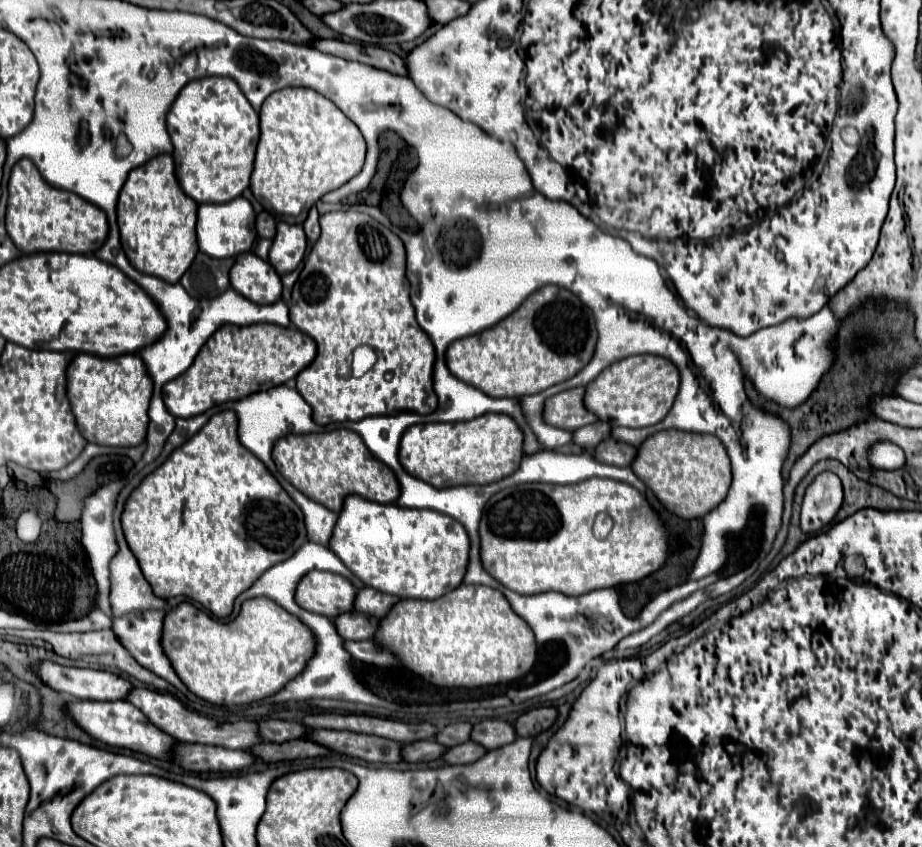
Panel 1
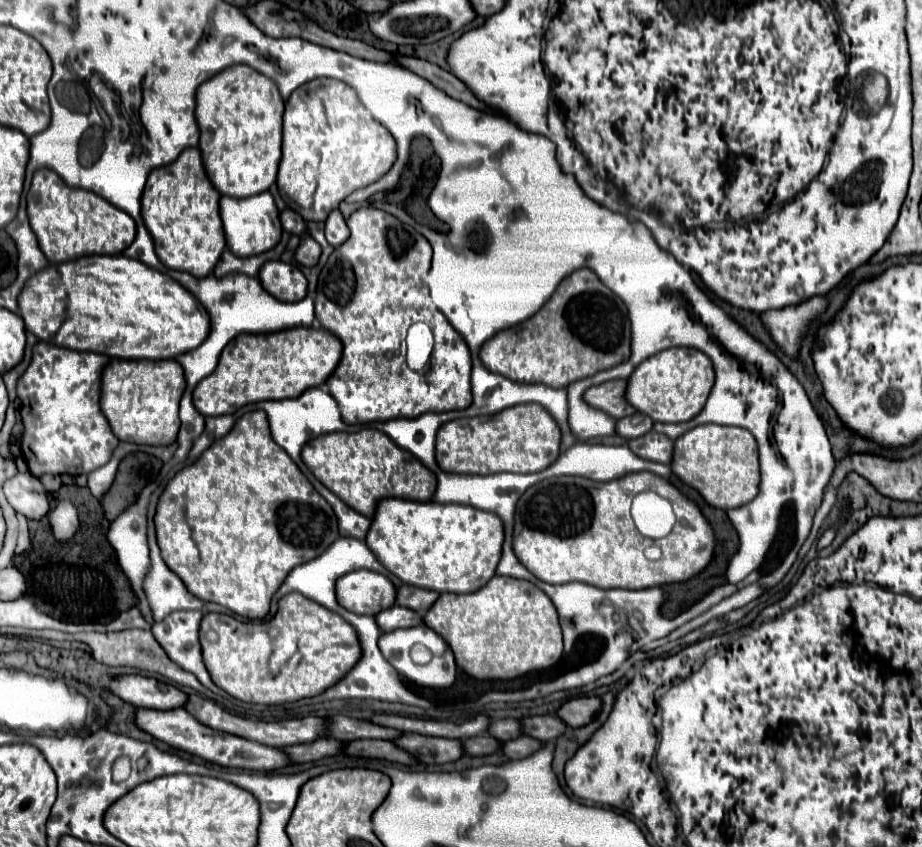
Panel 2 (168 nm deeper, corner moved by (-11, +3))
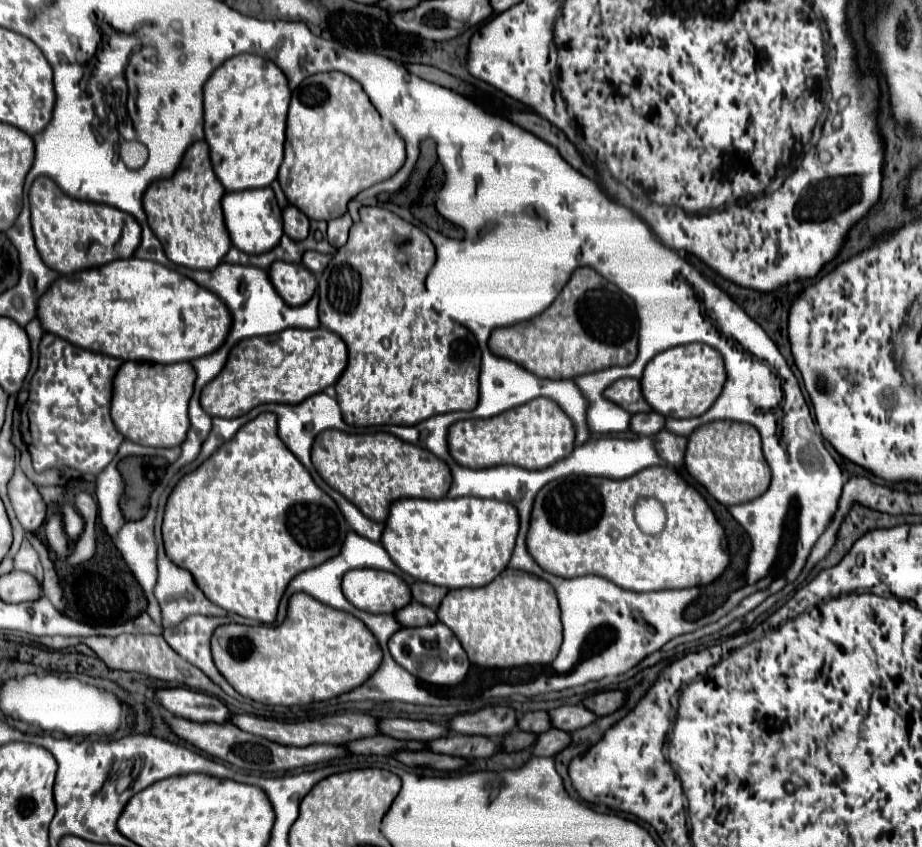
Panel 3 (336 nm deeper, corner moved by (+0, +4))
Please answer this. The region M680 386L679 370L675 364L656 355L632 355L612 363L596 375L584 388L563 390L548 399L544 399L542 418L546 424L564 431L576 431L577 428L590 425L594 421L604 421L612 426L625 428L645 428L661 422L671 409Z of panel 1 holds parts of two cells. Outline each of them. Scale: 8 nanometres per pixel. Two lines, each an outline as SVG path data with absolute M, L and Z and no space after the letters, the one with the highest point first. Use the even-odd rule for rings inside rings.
M632 355L612 363L584 386L583 405L599 421L625 428L645 428L661 422L680 386L675 364L656 355Z
M584 388L563 390L548 399L544 399L542 418L546 424L564 431L576 431L577 428L597 421L596 415L587 411L583 405Z

